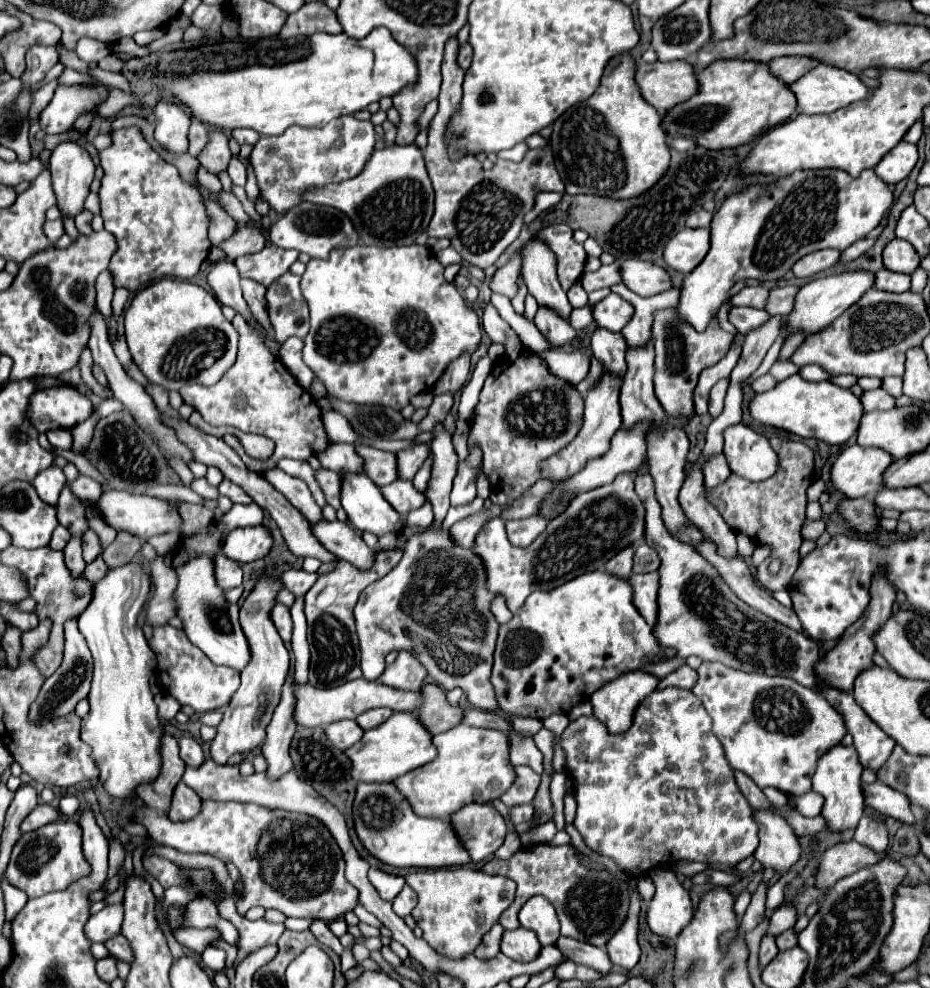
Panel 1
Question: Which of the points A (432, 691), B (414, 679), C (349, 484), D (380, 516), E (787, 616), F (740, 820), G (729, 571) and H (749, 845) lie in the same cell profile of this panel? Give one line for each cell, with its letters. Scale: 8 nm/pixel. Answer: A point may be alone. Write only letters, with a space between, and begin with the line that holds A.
A
B
C D
E G
F H

